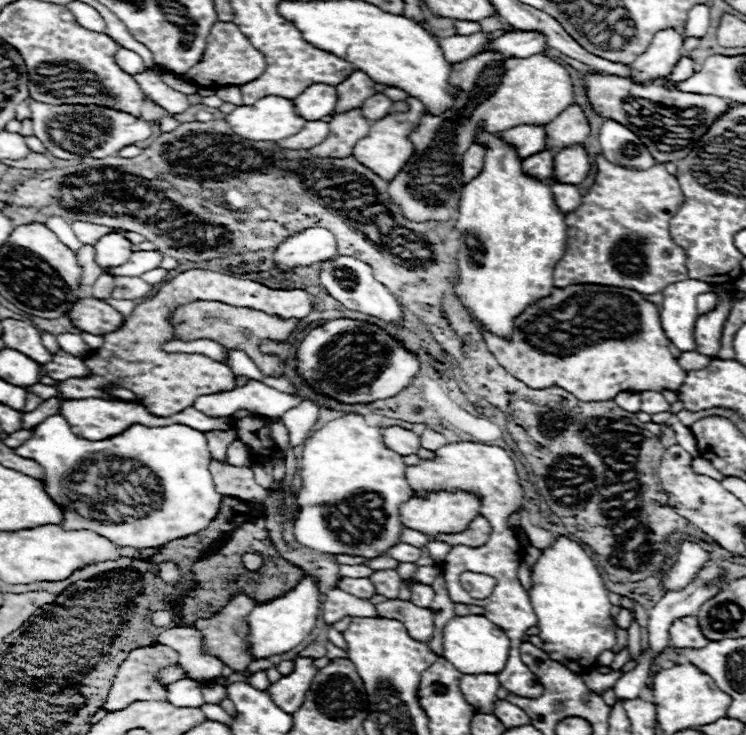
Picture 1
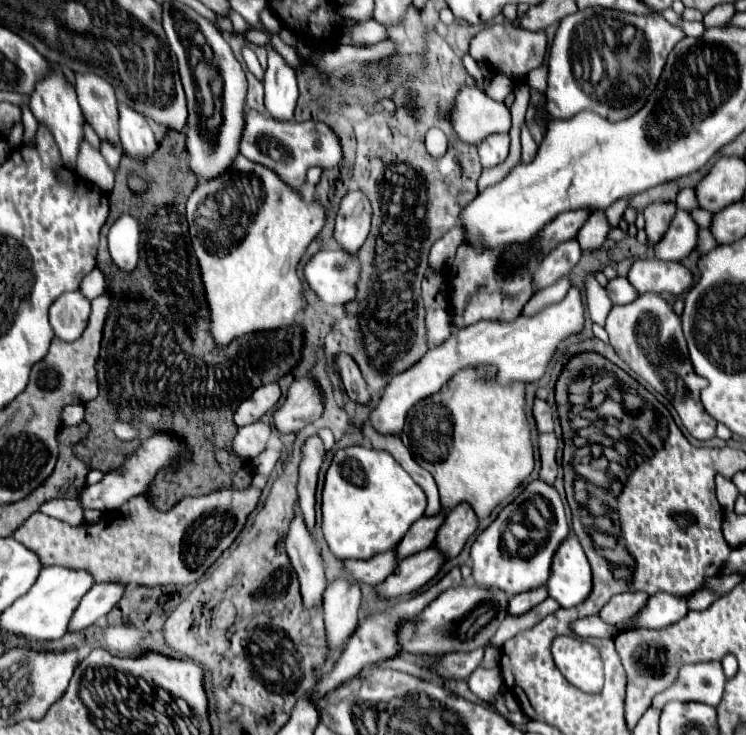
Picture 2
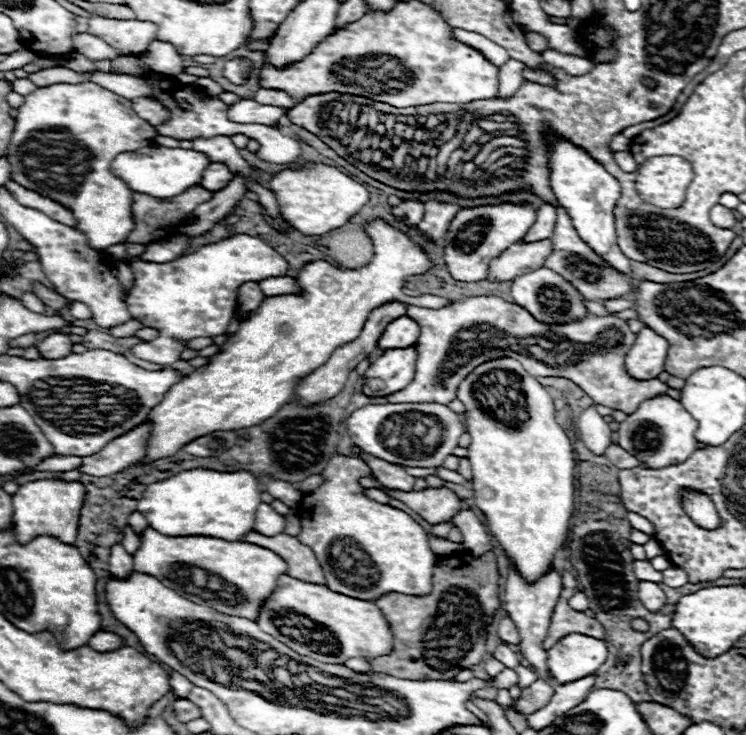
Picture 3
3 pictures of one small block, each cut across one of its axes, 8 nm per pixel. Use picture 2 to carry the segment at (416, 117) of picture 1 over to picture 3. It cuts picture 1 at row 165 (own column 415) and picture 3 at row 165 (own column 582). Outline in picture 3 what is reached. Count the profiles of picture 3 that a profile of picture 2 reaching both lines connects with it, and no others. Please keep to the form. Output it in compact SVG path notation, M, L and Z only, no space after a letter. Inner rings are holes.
M308 164L302 170L284 170L272 176L268 186L278 200L280 216L304 236L320 236L332 228L340 228L370 200L368 190L362 184L324 164Z

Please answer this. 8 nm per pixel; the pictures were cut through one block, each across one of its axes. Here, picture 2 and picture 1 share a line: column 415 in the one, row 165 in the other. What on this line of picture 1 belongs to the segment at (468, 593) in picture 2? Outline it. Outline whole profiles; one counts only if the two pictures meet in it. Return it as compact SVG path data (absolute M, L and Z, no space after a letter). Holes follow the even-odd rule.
M604 120L598 138L604 158L614 164L636 170L646 170L656 164L640 138L616 120Z

